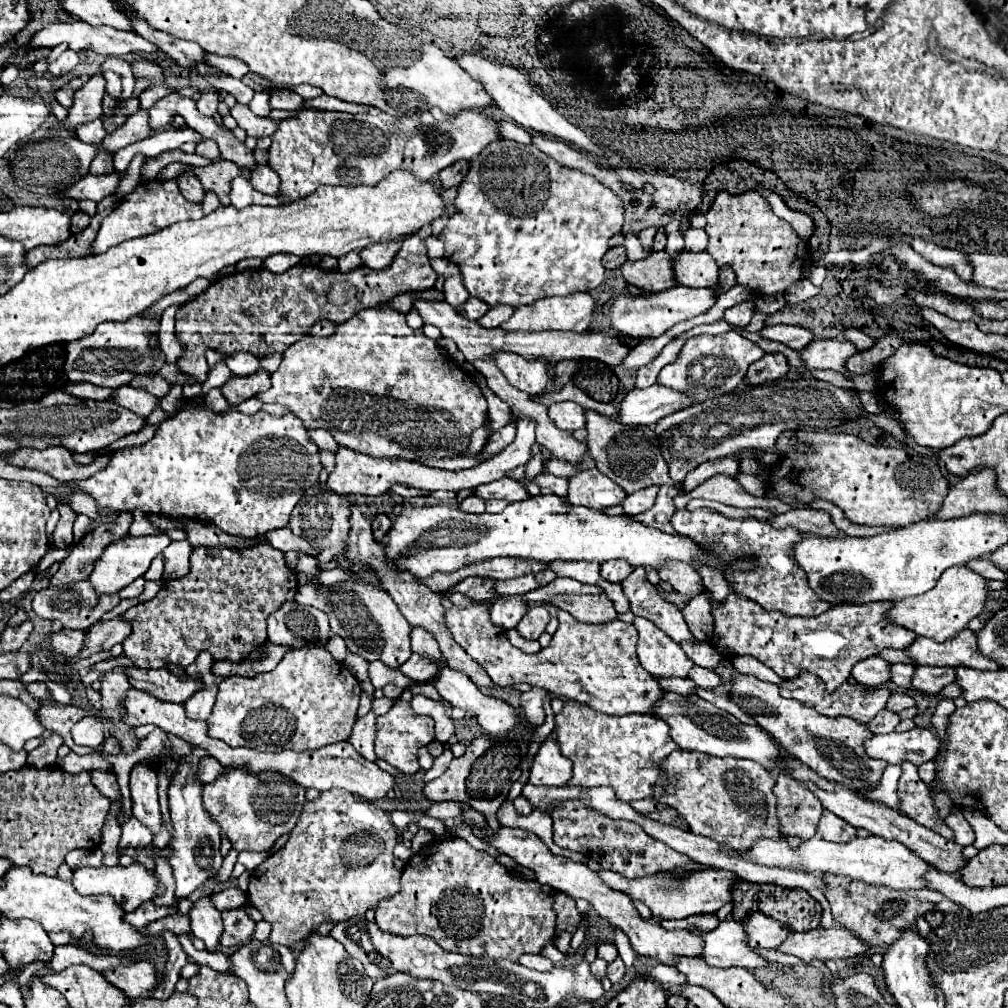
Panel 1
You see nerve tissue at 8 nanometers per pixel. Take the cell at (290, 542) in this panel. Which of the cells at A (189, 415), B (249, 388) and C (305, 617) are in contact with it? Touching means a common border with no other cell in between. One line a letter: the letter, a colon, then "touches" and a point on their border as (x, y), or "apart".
A: touches (276, 528)
B: apart
C: apart

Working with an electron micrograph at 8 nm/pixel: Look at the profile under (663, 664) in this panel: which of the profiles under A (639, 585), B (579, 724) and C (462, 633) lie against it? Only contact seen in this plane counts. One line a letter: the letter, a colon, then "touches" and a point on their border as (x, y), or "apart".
A: touches (646, 619)
B: apart
C: touches (638, 655)

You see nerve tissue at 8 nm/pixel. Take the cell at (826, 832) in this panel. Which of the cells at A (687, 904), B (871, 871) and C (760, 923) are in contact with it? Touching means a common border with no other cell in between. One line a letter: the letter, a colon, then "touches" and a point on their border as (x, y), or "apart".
A: apart
B: touches (833, 840)
C: apart

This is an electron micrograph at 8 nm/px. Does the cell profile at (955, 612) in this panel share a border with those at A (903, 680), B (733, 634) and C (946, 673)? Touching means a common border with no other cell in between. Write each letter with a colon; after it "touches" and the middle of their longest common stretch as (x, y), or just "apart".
A: apart
B: touches (897, 624)
C: apart

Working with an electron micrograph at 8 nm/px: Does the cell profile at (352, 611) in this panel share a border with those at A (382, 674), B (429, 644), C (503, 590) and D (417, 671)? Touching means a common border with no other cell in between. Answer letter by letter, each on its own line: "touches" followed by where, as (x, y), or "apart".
A: touches (384, 663)
B: touches (409, 640)
C: apart
D: touches (404, 661)

